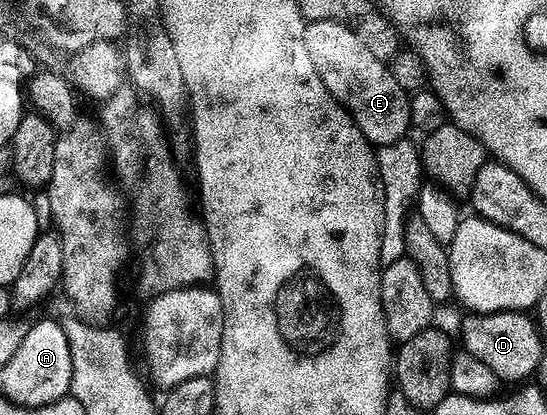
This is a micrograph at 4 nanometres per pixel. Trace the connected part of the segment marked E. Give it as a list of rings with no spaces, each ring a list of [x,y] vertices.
[[[317,19],[304,26],[303,40],[317,77],[321,77],[325,89],[351,114],[357,129],[371,144],[381,148],[408,134],[407,129],[412,126],[409,93],[397,85],[394,70],[369,53],[355,30],[332,19]]]

